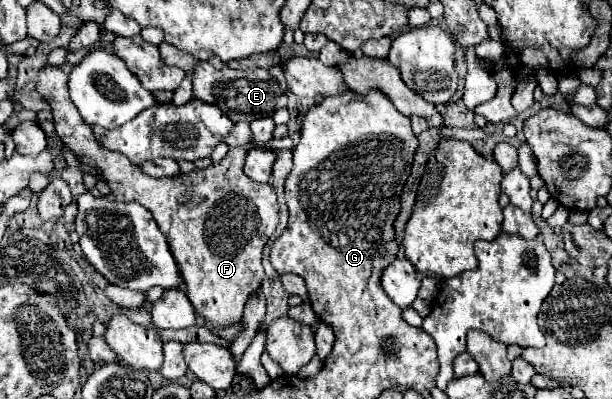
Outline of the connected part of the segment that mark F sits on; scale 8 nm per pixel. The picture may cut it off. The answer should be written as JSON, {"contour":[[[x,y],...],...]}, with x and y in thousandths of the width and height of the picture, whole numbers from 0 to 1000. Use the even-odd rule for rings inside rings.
{"contour":[[[74,160],[57,211],[60,231],[83,261],[100,356],[119,381],[132,381],[136,411],[162,416],[191,506],[227,506],[247,526],[292,662],[302,732],[335,807],[364,822],[394,802],[404,747],[423,727],[433,697],[426,662],[430,617],[456,561],[446,466],[423,461],[397,431],[400,391],[410,366],[377,371],[361,406],[348,406],[332,426],[319,421],[309,436],[296,431],[296,441],[247,446],[227,431],[204,391],[158,361],[149,316],[132,301],[126,266],[113,246],[109,206],[113,185],[96,165]]]}

